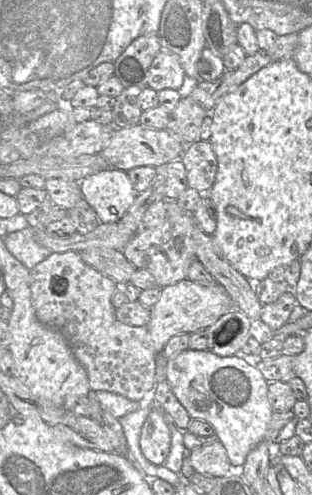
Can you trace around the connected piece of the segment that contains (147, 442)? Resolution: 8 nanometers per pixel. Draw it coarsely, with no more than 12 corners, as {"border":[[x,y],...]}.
{"border":[[155,406],[140,435],[147,460],[163,465],[171,449],[167,417]]}

